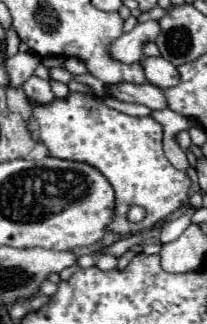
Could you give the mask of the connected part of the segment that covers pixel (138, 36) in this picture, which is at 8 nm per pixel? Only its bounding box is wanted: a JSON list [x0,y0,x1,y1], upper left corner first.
[109,21,159,63]

